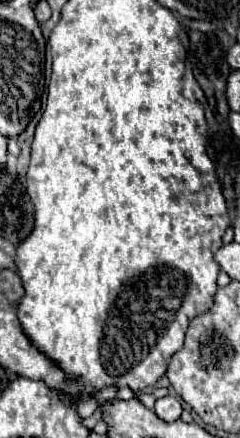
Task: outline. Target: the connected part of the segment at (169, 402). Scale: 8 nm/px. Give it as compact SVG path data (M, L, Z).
M164 396L164 398L156 400L156 410L154 412L166 422L174 422L182 414L182 404L176 396Z

